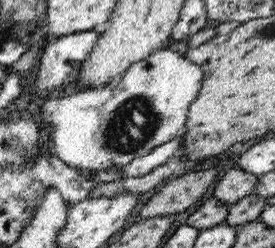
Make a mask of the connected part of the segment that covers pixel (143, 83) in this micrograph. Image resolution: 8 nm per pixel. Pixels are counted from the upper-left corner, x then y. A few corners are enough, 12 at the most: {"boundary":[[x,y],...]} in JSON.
{"boundary":[[160,48],[119,79],[46,100],[82,178],[182,138],[204,71]]}

